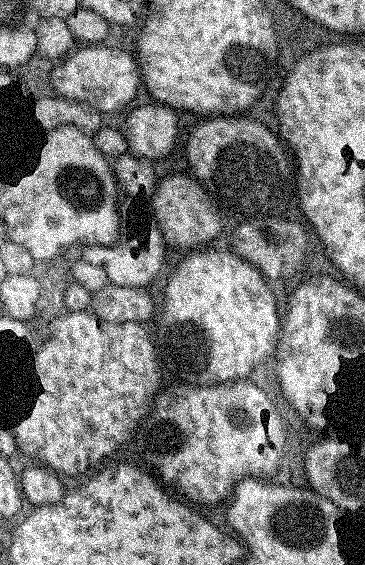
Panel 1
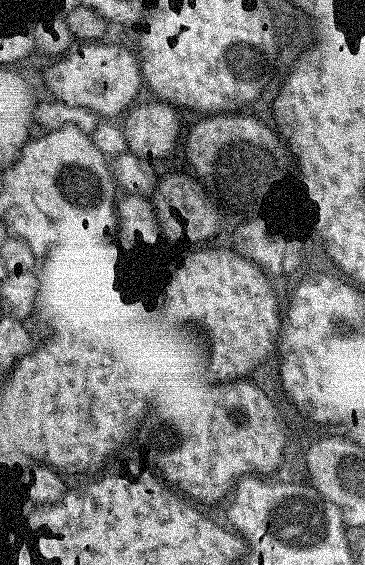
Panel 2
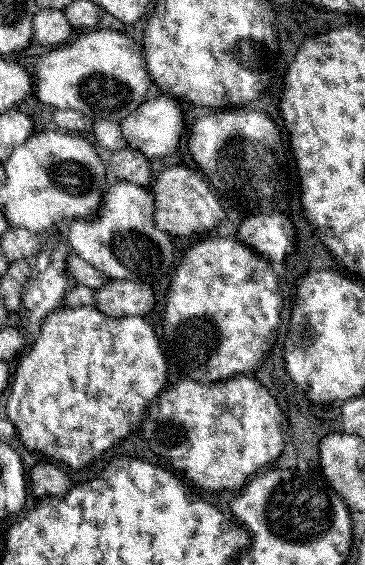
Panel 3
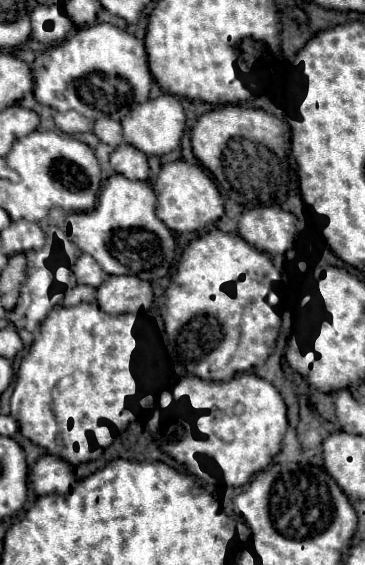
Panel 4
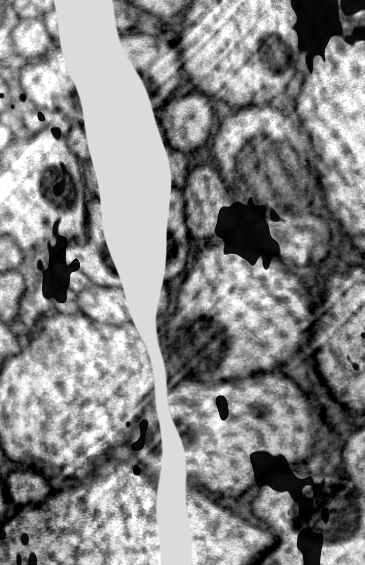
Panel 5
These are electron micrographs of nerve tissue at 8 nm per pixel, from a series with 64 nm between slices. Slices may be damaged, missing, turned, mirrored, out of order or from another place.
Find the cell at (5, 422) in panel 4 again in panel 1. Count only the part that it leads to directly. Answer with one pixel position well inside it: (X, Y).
(1, 441)

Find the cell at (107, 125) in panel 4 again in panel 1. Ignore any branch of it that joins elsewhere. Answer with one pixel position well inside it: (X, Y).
(110, 142)

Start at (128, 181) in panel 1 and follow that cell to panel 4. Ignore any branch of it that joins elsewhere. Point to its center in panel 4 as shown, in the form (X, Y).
(127, 161)

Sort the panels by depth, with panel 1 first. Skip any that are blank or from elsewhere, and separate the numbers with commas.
1, 2, 5, 3, 4

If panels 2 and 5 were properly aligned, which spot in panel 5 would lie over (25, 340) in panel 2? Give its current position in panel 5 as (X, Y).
(12, 343)

